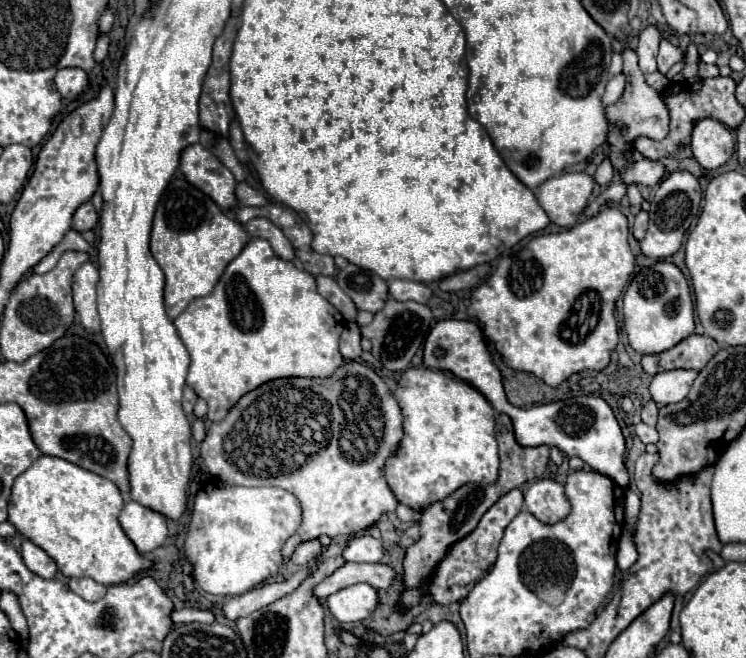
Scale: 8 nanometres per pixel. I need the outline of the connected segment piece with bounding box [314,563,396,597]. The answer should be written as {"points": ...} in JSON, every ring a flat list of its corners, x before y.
{"points":[[346,563,336,569,330,577,326,577,314,589,314,593,318,597,328,597,354,583,368,583,374,589,388,589,394,583,394,577,394,569,384,563]]}

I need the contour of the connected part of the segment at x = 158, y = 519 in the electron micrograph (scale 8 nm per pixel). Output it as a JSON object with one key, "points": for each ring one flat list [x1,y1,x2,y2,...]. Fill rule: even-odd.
{"points":[[128,501,118,517,126,537,134,543,138,553,146,555,160,547,168,535,166,519,140,503]]}

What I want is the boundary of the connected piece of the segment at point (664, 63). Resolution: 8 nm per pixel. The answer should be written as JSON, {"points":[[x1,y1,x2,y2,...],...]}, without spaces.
{"points":[[662,39,662,43,660,43,660,53,658,53,658,71,660,71,660,73,666,73,674,63,682,61,682,57,684,57,682,47,672,45,670,41]]}

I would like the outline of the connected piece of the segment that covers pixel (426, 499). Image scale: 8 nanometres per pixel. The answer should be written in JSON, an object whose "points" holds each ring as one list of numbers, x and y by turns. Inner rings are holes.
{"points":[[408,367,398,381,394,397,404,415,404,437,398,443,396,455,386,459,384,473,388,487,400,503,412,507,414,511,422,511,430,503,448,497,466,483,486,485,498,479,498,441,494,431,496,411,472,385,444,371,428,367]]}

